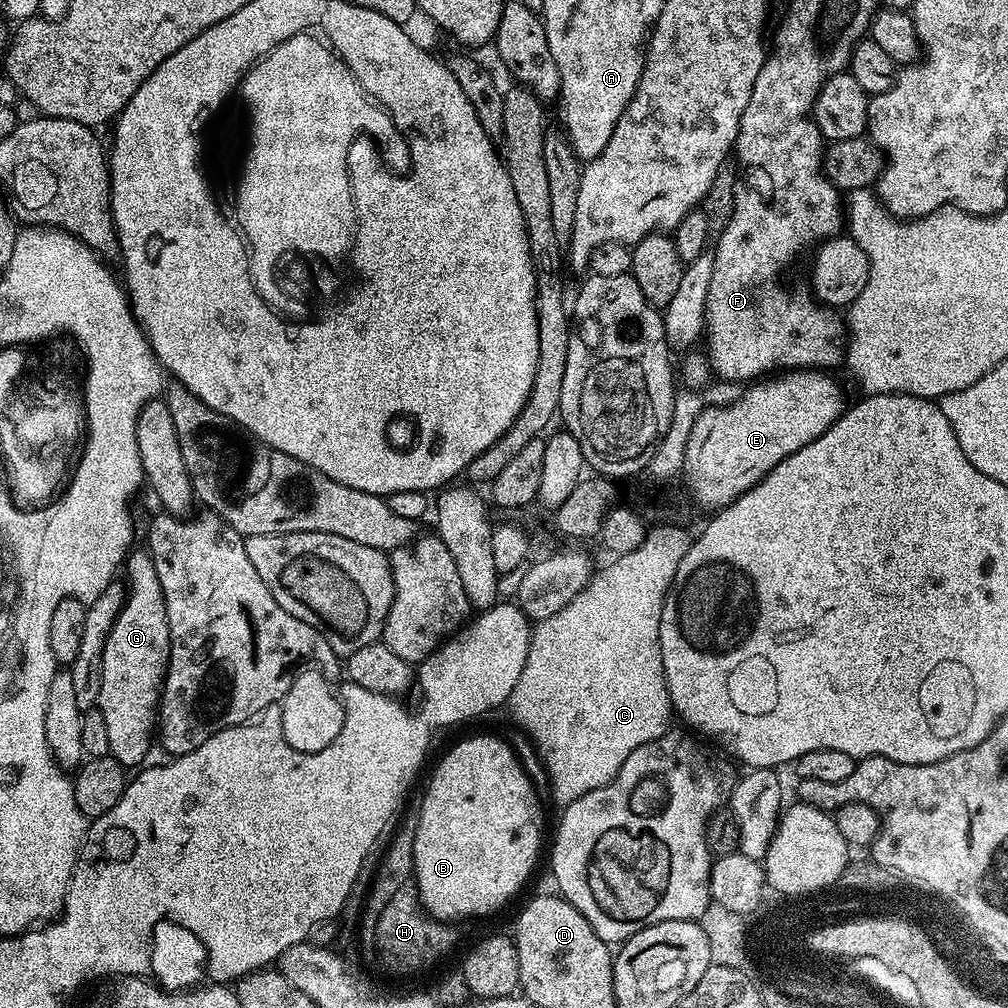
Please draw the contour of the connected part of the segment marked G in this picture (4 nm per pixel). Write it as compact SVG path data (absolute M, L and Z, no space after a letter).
M147 550L129 551L126 557L126 572L132 579L132 588L127 589L126 599L120 605L120 613L108 632L100 659L100 699L98 707L102 718L106 718L106 730L110 737L110 754L125 769L140 765L146 752L154 744L154 733L158 728L160 693L164 690L164 675L168 672L170 658L170 626L166 618L166 602L162 594L160 579L156 576L152 555Z

